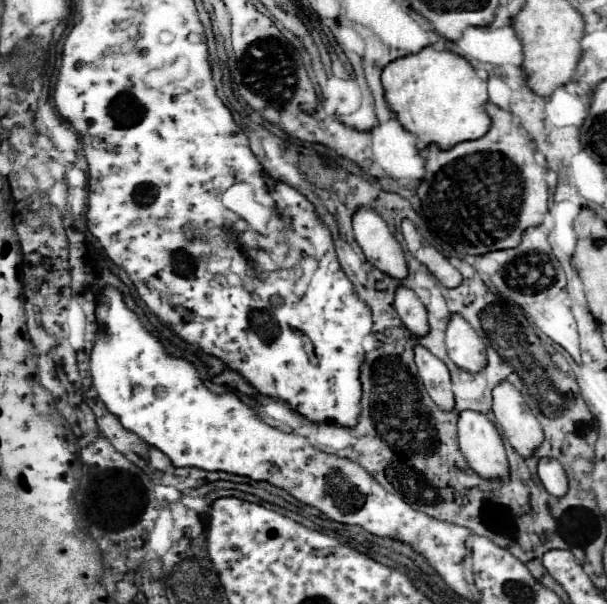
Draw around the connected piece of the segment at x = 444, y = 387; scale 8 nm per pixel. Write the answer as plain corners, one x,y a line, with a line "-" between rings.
415,345
415,365
429,397
445,411
453,409
453,391
451,391
451,377
447,365
437,359
429,349
423,345

